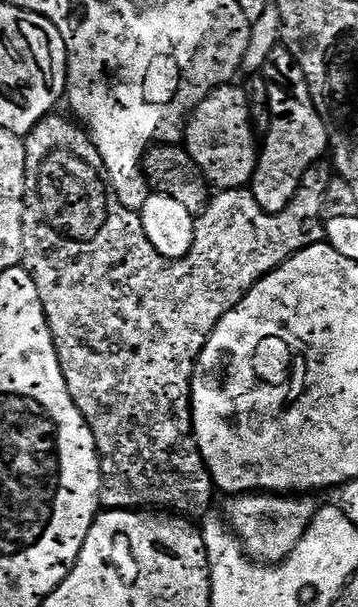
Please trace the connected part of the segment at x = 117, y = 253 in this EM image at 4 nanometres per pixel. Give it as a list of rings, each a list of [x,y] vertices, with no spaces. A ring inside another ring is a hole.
[[[57,112],[50,114],[23,138],[25,143],[23,265],[31,280],[35,280],[35,288],[39,288],[39,300],[43,300],[43,312],[47,316],[47,324],[55,340],[55,352],[59,356],[59,364],[63,368],[63,376],[67,380],[71,398],[75,400],[79,412],[83,412],[95,436],[97,455],[101,457],[101,506],[106,510],[164,508],[174,515],[184,516],[190,520],[196,519],[196,514],[208,515],[209,505],[213,502],[213,494],[215,495],[215,487],[193,435],[193,370],[197,367],[197,361],[211,332],[215,332],[219,320],[223,320],[227,312],[234,310],[265,277],[278,270],[289,258],[294,258],[298,252],[314,246],[317,242],[325,242],[323,212],[324,197],[331,179],[330,167],[323,166],[325,164],[313,165],[303,176],[301,186],[295,192],[291,204],[287,204],[287,208],[283,208],[283,212],[278,214],[268,214],[266,210],[259,208],[253,191],[249,188],[221,190],[214,193],[209,205],[196,219],[196,238],[189,254],[185,258],[173,261],[160,255],[155,250],[155,245],[148,240],[147,233],[143,230],[140,213],[123,208],[123,204],[119,204],[119,200],[113,197],[107,185],[105,165],[95,148],[93,139],[76,121],[68,122],[59,115],[60,113]]]

